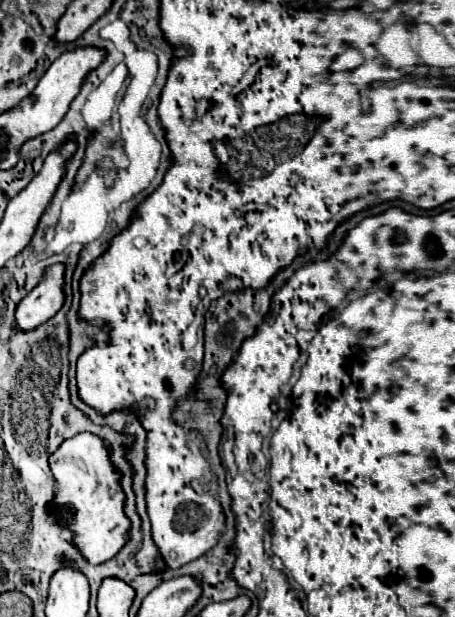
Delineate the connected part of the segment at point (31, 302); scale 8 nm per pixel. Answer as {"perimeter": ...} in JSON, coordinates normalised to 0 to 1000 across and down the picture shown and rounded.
{"perimeter":[[[136,425],[105,431],[88,460],[40,493],[35,522],[48,535],[75,535],[79,528],[110,519],[136,499],[145,486],[141,441],[145,431]]]}

